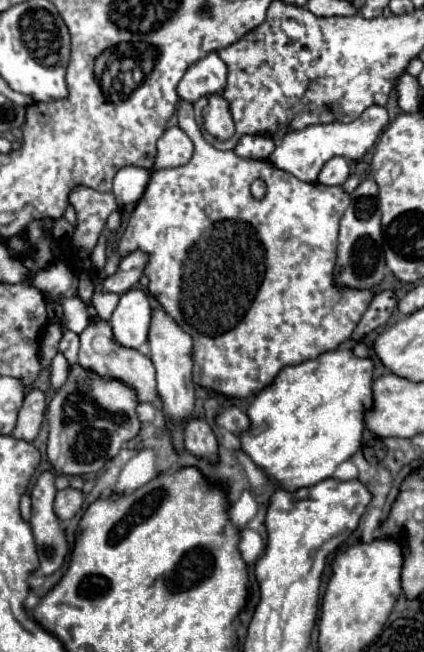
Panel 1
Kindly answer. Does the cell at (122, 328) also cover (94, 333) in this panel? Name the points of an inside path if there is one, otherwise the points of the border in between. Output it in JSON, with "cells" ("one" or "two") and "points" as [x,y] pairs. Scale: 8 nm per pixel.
{"cells":"two","points":[[108,322],[111,325],[111,328],[113,329],[113,336],[115,336],[115,340],[117,340],[119,344],[127,346],[127,348],[143,350]]}

